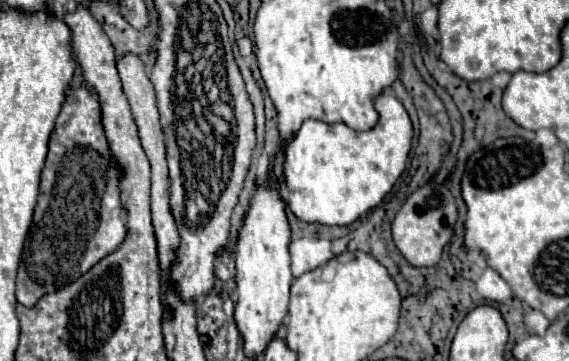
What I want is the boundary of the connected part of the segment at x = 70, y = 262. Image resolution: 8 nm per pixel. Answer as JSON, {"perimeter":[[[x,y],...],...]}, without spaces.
{"perimeter":[[[87,86],[73,88],[57,116],[49,140],[47,162],[41,174],[41,196],[37,200],[29,240],[25,244],[21,266],[17,272],[17,302],[27,308],[33,308],[37,300],[47,292],[55,292],[75,282],[99,260],[103,260],[103,256],[115,252],[115,248],[119,248],[119,244],[123,244],[127,236],[127,212],[123,212],[123,202],[119,196],[119,180],[123,178],[123,168],[119,168],[119,162],[115,160],[115,156],[111,156],[101,118],[99,96],[95,96],[95,92],[91,92],[91,88]]]}

